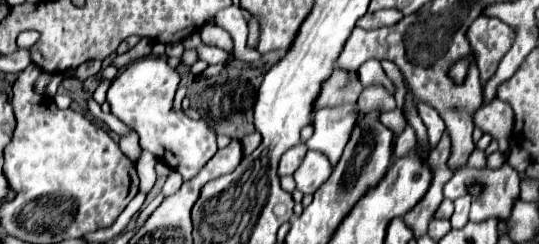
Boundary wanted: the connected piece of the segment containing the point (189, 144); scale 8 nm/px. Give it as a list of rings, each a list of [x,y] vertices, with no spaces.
[[[142,57],[130,63],[120,75],[112,81],[106,101],[110,103],[112,115],[120,121],[140,129],[140,145],[144,151],[150,151],[156,159],[164,161],[168,167],[176,169],[186,181],[194,179],[208,159],[216,153],[216,135],[204,121],[192,121],[182,111],[172,111],[174,93],[178,89],[180,75],[176,69],[168,67],[164,57]]]

